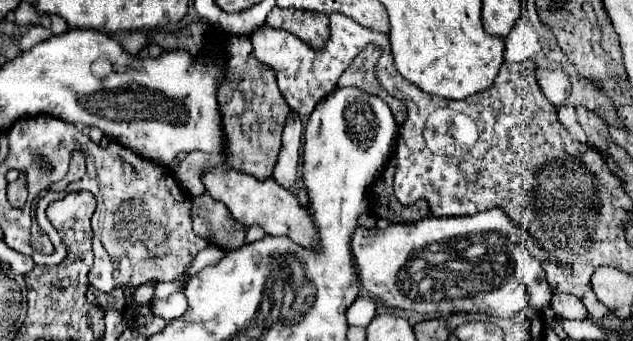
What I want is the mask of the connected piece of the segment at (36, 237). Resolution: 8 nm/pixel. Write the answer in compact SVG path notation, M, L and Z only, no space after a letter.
M33 218L33 228L31 228L31 244L33 244L33 248L35 250L39 250L39 252L43 252L43 254L51 254L53 252L53 246L49 246L49 240L47 240L47 236L45 236L45 232L37 226L37 222L35 222L35 218Z

